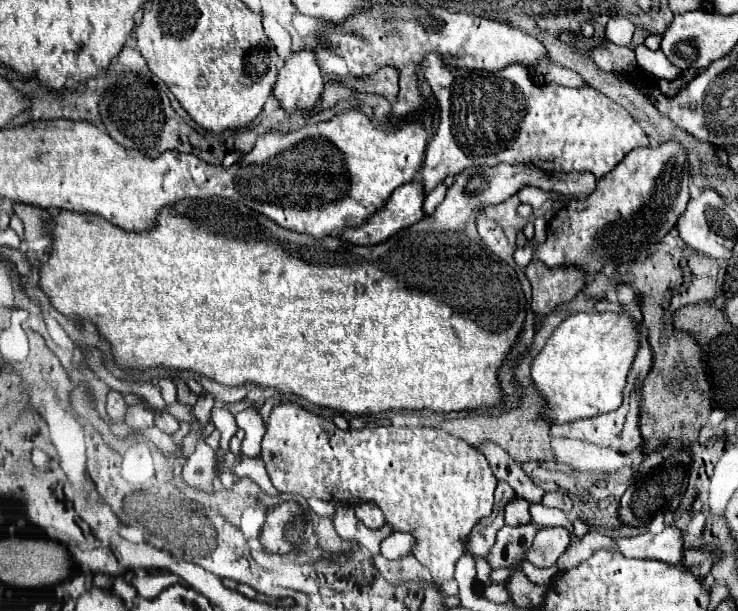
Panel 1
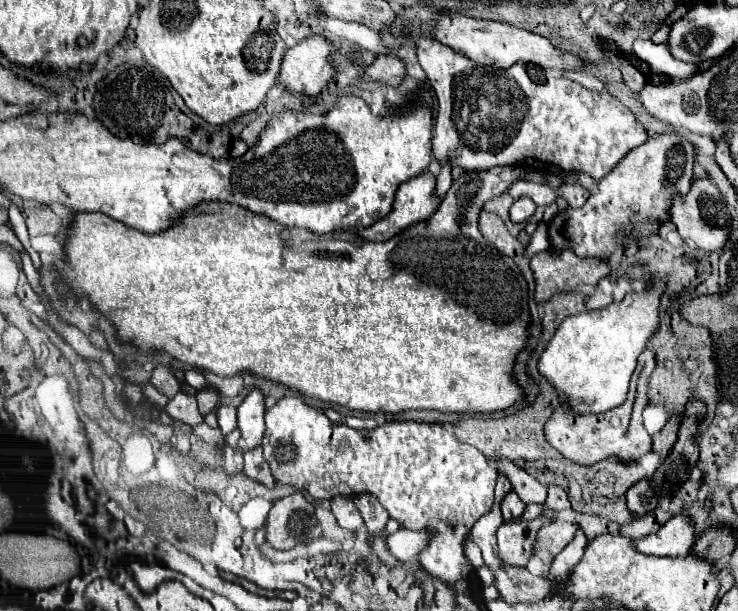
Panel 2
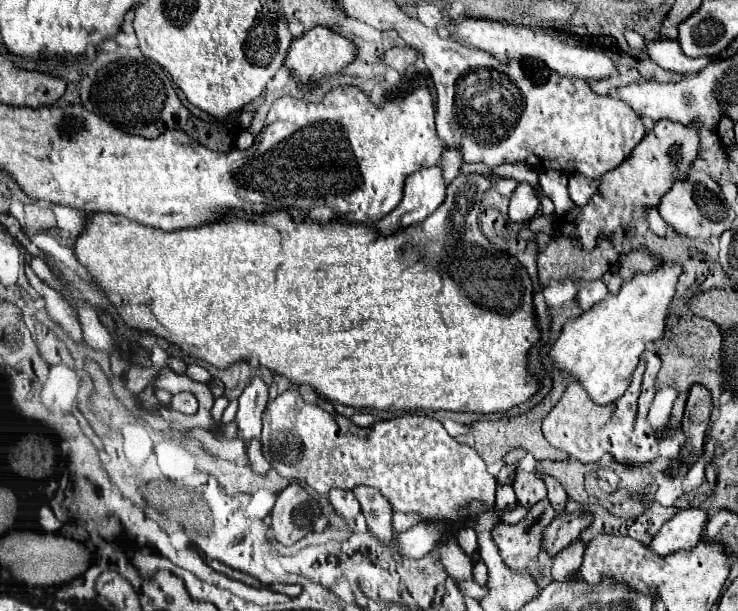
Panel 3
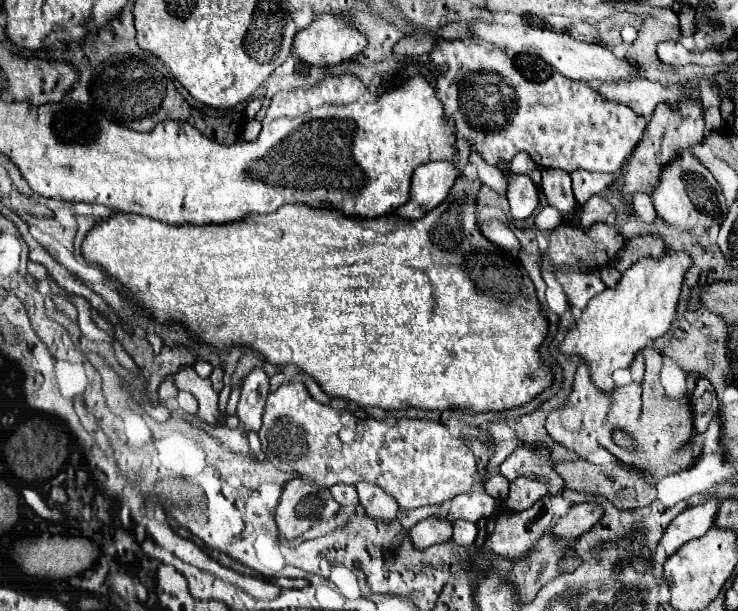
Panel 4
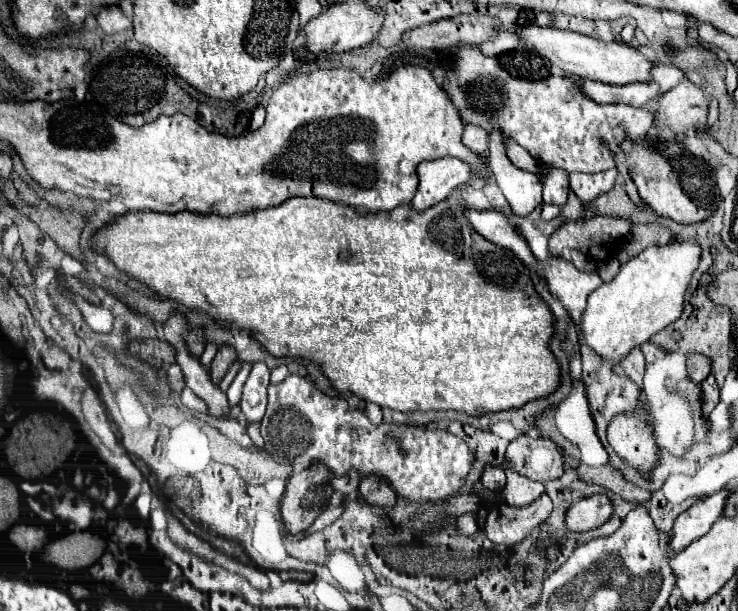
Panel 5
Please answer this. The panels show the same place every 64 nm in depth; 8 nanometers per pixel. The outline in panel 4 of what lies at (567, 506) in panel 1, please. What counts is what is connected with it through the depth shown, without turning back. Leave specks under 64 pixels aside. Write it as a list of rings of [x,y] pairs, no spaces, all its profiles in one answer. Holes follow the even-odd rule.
[[[522,444],[518,446],[502,464],[500,474],[508,480],[518,476],[528,476],[534,480],[544,480],[548,484],[550,494],[558,494],[564,488],[560,474],[554,470],[554,462],[550,458],[548,448],[536,448]]]

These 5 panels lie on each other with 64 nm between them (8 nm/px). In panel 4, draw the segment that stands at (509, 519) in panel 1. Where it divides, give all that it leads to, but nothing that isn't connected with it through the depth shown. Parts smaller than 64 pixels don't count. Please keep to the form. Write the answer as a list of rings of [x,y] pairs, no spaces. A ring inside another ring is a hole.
[[[496,474],[496,476],[486,478],[486,492],[492,498],[504,502],[506,500],[506,494],[508,494],[508,480],[502,474]]]

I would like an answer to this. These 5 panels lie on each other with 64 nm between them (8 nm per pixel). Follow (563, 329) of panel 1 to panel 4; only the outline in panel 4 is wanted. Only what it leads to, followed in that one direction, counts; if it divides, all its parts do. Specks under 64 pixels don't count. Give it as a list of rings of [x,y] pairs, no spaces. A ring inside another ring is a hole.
[[[664,250],[658,258],[642,258],[634,262],[622,272],[622,278],[614,288],[606,288],[588,302],[582,322],[568,332],[560,350],[570,358],[586,360],[590,364],[594,384],[600,390],[610,392],[616,386],[612,372],[618,368],[628,368],[634,354],[646,348],[648,340],[660,338],[676,320],[684,274],[690,266],[692,256],[684,250]]]

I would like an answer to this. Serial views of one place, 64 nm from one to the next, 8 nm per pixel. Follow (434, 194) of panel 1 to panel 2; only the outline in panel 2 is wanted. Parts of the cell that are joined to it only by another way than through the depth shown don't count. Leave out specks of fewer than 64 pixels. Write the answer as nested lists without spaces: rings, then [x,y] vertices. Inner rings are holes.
[[[446,164],[446,168],[440,168],[440,174],[438,174],[438,194],[444,196],[450,184],[452,184],[452,168]]]

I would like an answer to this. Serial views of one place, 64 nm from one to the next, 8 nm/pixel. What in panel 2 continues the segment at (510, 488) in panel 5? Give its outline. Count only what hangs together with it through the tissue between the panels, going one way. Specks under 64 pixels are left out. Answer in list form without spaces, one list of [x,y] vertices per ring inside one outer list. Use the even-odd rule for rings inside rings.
[[[496,460],[498,472],[508,474],[514,492],[520,496],[524,504],[544,504],[546,500],[546,486],[540,484],[532,474],[528,474],[524,468],[516,466],[510,460]]]

